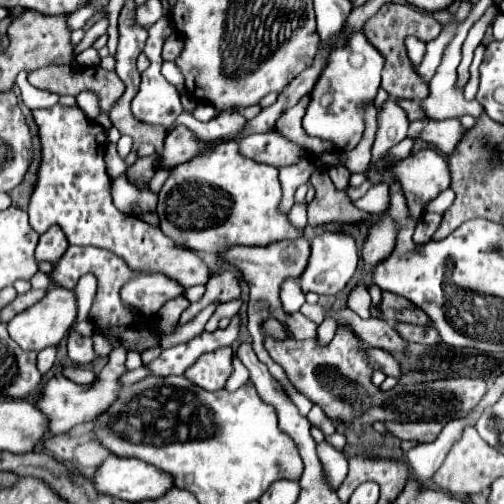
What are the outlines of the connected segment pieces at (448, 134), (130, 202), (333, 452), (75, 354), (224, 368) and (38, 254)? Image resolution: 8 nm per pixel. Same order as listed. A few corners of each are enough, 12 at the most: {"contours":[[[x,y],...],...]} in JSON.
{"contours":[[[459,119],[411,121],[407,137],[451,155],[463,137]],[[123,173],[113,179],[113,203],[125,215],[151,213],[157,193]],[[327,441],[317,455],[325,477],[339,489],[347,477],[347,457]],[[69,331],[67,353],[75,365],[89,365],[97,359],[93,343]],[[233,351],[203,353],[185,377],[207,391],[225,387]],[[55,225],[41,235],[37,261],[57,263],[67,251],[63,231]]]}

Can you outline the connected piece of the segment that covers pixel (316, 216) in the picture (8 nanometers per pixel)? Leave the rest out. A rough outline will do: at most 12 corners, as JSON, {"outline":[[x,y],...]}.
{"outline":[[313,171],[317,195],[307,205],[307,223],[361,223],[345,191],[327,171]]}

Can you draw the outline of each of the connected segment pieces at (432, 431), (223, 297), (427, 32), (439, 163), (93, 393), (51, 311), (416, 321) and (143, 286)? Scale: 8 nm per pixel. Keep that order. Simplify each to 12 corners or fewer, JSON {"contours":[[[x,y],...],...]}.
{"contours":[[[383,423],[395,437],[407,441],[433,441],[443,425],[425,423]],[[235,269],[211,275],[205,297],[181,313],[177,327],[209,303],[239,299]],[[385,3],[361,29],[385,57],[381,87],[423,101],[429,85],[405,53],[405,37],[431,41],[435,19]],[[425,149],[369,181],[403,185],[413,219],[449,187],[441,151]],[[121,345],[89,385],[63,375],[35,405],[51,435],[93,421],[117,399],[125,373]],[[51,287],[7,323],[21,349],[57,345],[77,319],[73,289]],[[385,291],[373,317],[389,323],[431,325],[405,297]],[[139,273],[121,299],[153,317],[183,291],[163,273]]]}

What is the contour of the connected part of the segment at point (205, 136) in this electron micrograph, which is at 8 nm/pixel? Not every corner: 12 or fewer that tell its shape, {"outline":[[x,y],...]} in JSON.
{"outline":[[181,113],[171,127],[183,125],[203,141],[241,133],[247,119],[239,113],[217,113],[201,123]]}

